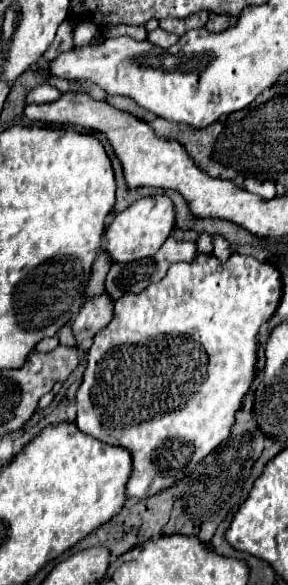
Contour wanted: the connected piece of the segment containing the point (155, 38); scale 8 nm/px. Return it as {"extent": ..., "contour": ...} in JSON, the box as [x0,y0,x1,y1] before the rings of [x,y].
{"extent":[148,28,178,50],"contour":[[[156,28],[156,30],[148,32],[148,42],[154,44],[154,46],[158,46],[158,48],[168,50],[172,44],[178,42],[178,36],[176,36],[176,34],[168,34],[168,32],[164,32],[162,28]]]}

